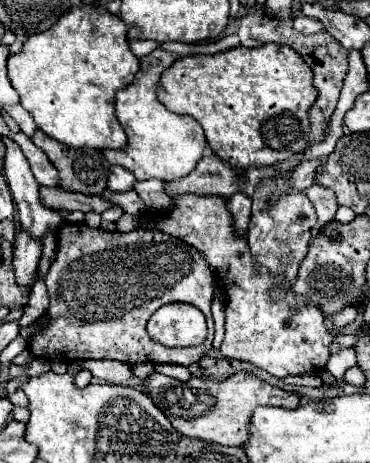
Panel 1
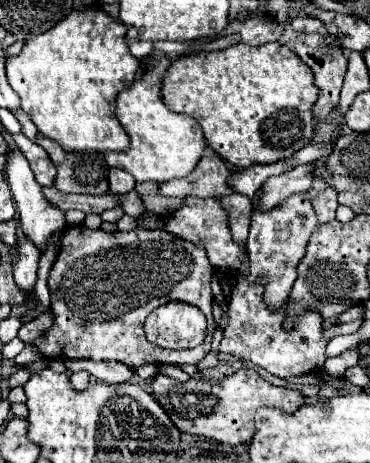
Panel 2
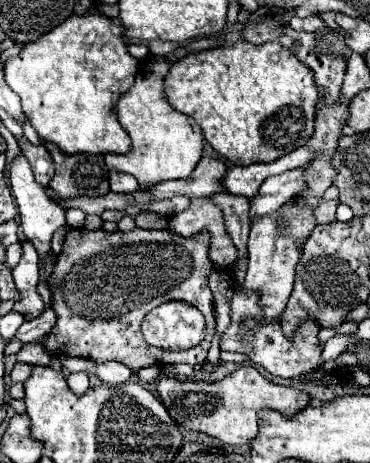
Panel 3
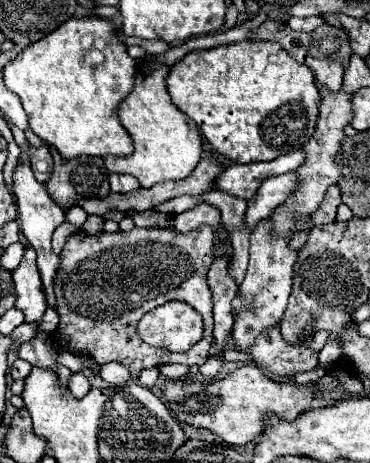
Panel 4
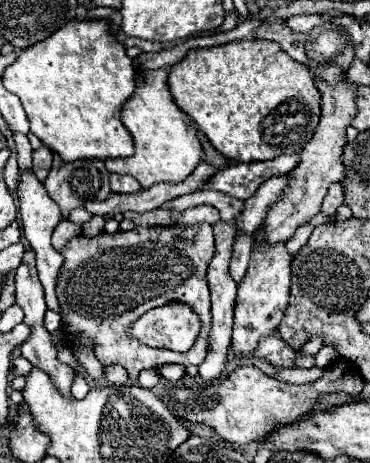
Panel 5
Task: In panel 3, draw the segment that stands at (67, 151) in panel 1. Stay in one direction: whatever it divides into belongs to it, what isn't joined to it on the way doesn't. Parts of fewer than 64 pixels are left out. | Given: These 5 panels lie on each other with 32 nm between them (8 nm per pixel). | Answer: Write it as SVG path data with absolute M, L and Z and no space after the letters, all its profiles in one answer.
M40 140L42 146L48 148L56 174L50 182L50 188L60 196L60 198L70 198L78 194L86 196L98 196L98 194L108 194L108 168L104 164L102 154L62 154L60 148L52 142Z

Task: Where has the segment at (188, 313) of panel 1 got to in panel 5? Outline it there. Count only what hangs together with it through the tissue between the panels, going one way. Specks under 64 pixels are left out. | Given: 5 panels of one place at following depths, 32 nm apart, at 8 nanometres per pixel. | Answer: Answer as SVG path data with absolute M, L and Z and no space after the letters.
M182 302L146 312L132 324L130 334L140 342L174 352L188 352L200 332L200 318Z

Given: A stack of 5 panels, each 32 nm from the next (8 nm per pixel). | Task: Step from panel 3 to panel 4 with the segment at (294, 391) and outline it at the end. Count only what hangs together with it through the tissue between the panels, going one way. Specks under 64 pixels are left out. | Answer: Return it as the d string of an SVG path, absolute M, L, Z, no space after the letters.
M244 364L234 374L228 374L224 380L214 382L182 382L182 380L166 380L160 384L164 402L172 416L188 426L204 428L222 438L226 444L242 446L256 440L264 430L262 416L272 412L282 420L296 420L298 414L310 408L314 398L312 390L300 388L294 384L278 384L262 374L254 364Z

